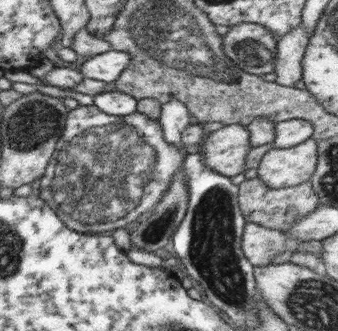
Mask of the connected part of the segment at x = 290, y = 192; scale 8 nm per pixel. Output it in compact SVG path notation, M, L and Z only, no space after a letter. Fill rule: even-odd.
M260 178L245 180L239 185L238 202L246 223L256 223L280 231L290 229L295 217L304 217L322 204L310 182L276 189L266 187Z

